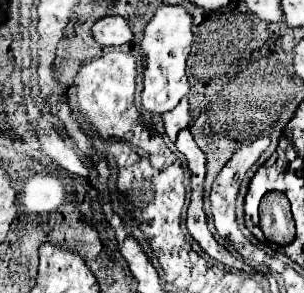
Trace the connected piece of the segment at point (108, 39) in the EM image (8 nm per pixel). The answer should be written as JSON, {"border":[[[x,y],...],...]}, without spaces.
{"border":[[[103,16],[93,24],[91,32],[101,46],[111,46],[111,48],[133,40],[133,30],[123,16]]]}

